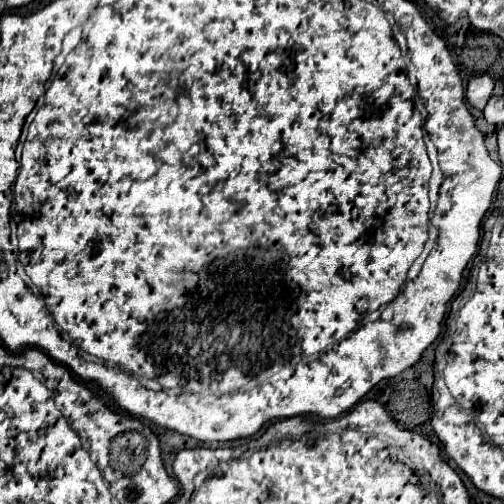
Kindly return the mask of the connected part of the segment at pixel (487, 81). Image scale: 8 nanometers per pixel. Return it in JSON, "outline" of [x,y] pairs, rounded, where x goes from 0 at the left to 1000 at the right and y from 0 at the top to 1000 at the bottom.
{"outline":[[[968,147],[940,151],[925,171],[925,198],[933,202],[937,214],[960,218],[960,210],[976,190],[976,179],[980,179],[980,159]]]}

